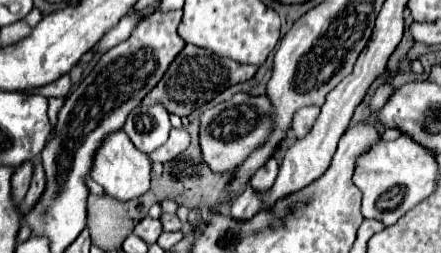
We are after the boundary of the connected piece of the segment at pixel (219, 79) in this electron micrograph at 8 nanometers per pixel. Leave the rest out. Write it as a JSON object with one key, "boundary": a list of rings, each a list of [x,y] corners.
{"boundary":[[[185,45],[183,51],[175,57],[175,61],[169,65],[167,73],[159,81],[159,85],[143,99],[143,103],[161,103],[167,105],[173,97],[173,113],[179,117],[189,115],[193,109],[201,107],[203,103],[211,101],[219,91],[225,91],[231,85],[249,81],[255,75],[257,67],[255,65],[241,65],[229,57],[219,57],[207,49],[195,47],[195,45]]]}

